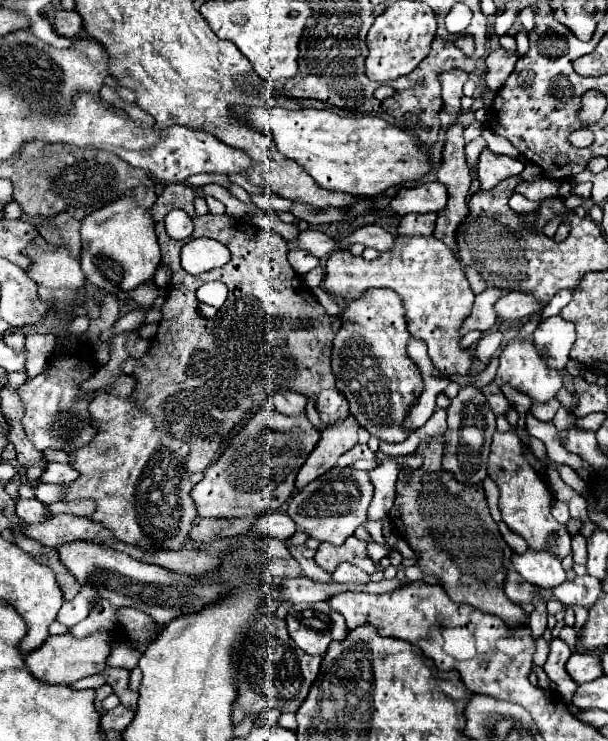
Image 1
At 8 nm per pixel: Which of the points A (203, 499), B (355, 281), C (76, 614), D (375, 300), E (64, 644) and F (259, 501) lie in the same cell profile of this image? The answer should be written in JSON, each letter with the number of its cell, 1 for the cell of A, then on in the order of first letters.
{"A":1,"B":2,"C":3,"D":4,"E":5,"F":1}

